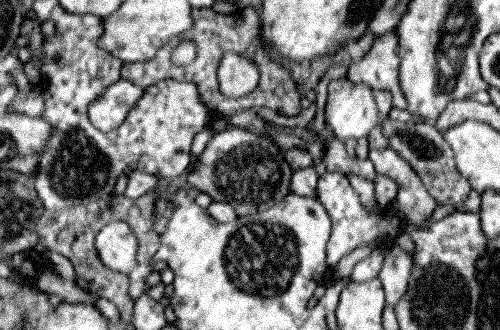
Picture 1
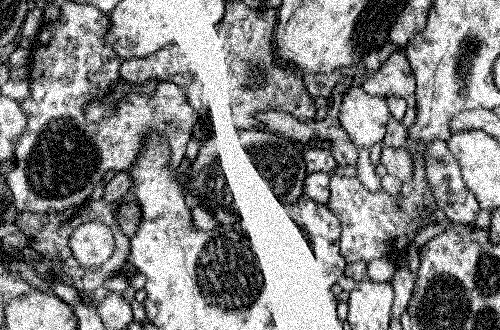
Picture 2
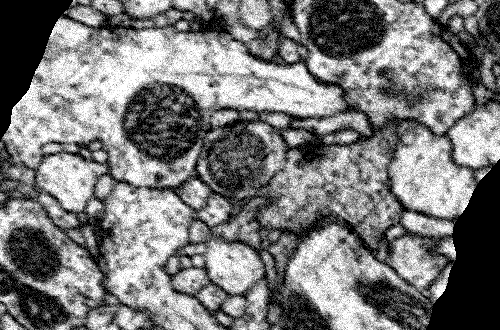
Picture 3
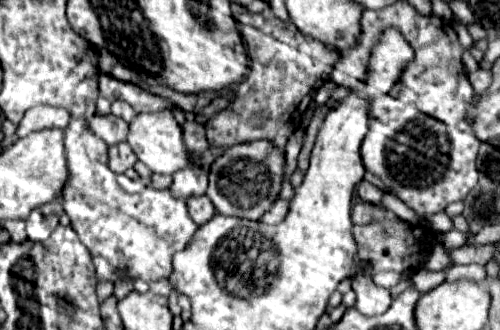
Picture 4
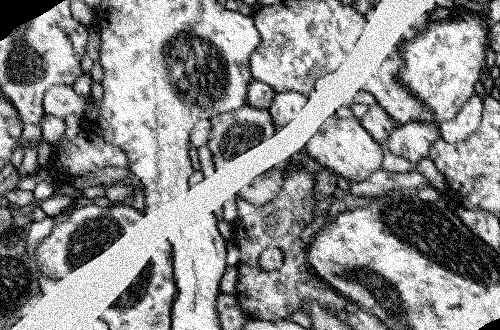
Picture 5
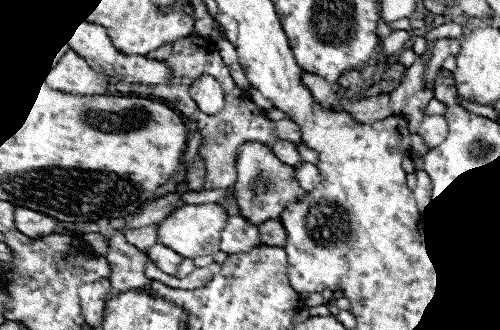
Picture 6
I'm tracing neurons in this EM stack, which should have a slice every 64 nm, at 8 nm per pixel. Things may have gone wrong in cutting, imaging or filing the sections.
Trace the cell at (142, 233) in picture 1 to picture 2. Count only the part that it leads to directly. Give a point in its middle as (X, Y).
(48, 235)

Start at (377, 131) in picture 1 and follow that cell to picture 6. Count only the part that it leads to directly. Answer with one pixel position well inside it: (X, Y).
(126, 262)

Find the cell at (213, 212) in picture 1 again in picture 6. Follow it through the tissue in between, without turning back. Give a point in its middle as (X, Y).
(308, 175)

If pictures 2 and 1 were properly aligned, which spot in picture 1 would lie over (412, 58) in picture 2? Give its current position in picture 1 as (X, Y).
(399, 49)

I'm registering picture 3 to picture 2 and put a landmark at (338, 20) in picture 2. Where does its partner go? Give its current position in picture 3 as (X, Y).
(334, 308)

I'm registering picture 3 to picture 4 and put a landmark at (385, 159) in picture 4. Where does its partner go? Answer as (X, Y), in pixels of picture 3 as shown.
(321, 49)

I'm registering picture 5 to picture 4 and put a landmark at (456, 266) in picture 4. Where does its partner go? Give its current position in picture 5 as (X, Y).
(13, 173)

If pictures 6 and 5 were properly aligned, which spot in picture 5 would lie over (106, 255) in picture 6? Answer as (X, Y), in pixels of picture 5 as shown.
(432, 162)

